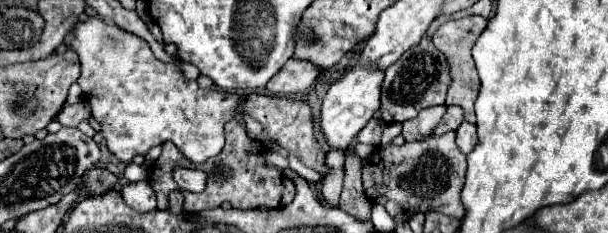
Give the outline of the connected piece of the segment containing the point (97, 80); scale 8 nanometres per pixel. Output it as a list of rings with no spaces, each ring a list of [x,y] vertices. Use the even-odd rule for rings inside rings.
[[[88,17],[88,21],[76,23],[72,33],[74,39],[70,49],[78,53],[81,64],[77,83],[91,105],[92,117],[102,127],[102,137],[106,139],[108,151],[112,155],[124,163],[130,163],[136,155],[146,155],[152,147],[166,141],[172,141],[176,147],[180,147],[182,153],[194,163],[202,163],[220,153],[222,129],[226,121],[240,113],[240,95],[220,89],[202,89],[196,81],[188,81],[176,63],[158,61],[142,37],[124,31],[116,23],[104,21],[102,17]]]

